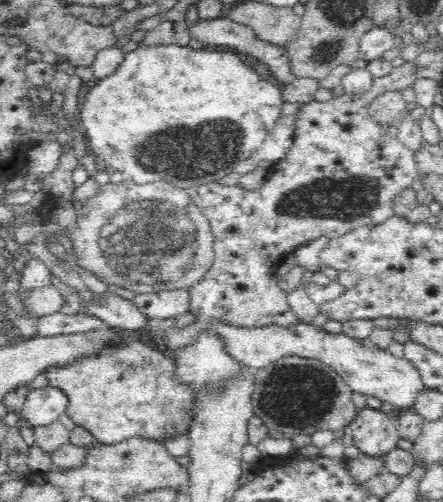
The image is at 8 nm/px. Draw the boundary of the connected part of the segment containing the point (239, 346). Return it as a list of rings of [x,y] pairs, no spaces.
[[[223,322],[215,323],[225,335],[227,349],[239,361],[255,371],[282,356],[297,355],[320,360],[333,367],[355,392],[376,396],[382,402],[393,404],[397,412],[413,408],[417,396],[427,390],[421,371],[407,357],[397,358],[388,350],[377,349],[367,344],[359,344],[346,334],[329,334],[323,328],[309,323],[297,324],[293,328],[267,326],[265,328],[242,328]]]

